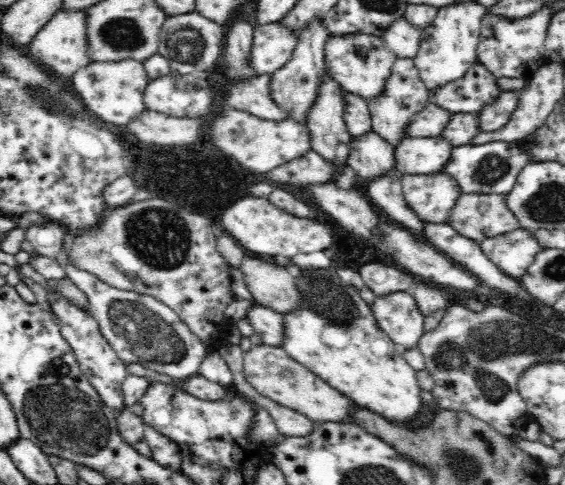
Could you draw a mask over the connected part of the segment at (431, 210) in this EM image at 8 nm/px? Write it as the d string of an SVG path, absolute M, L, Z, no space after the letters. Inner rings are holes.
M448 173L401 175L404 198L409 207L426 223L449 223L460 198L460 185Z

